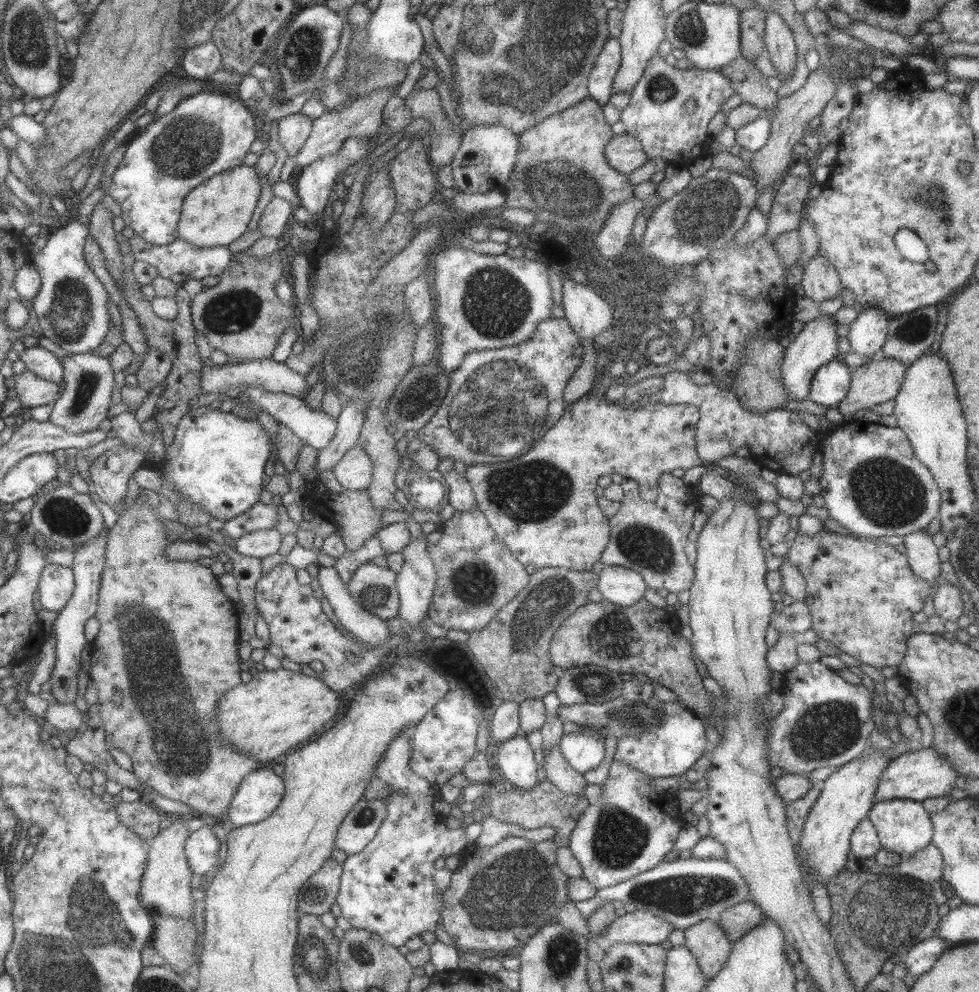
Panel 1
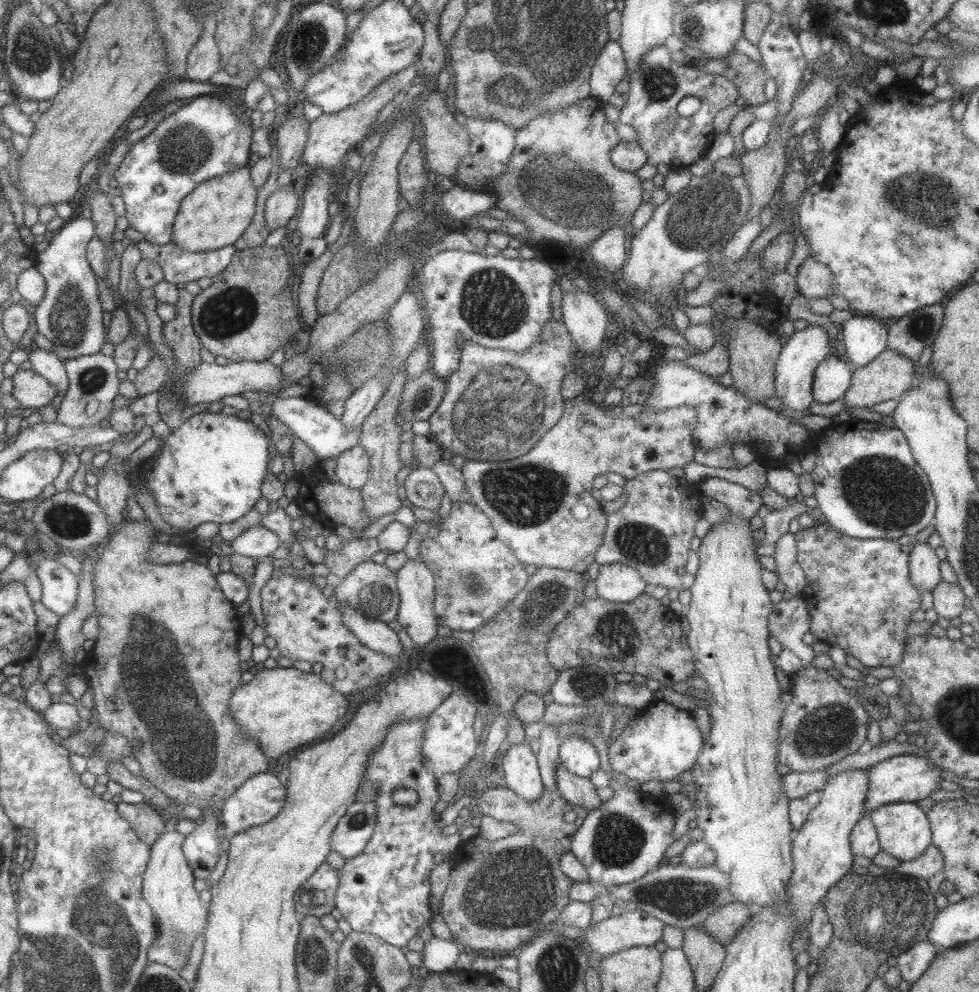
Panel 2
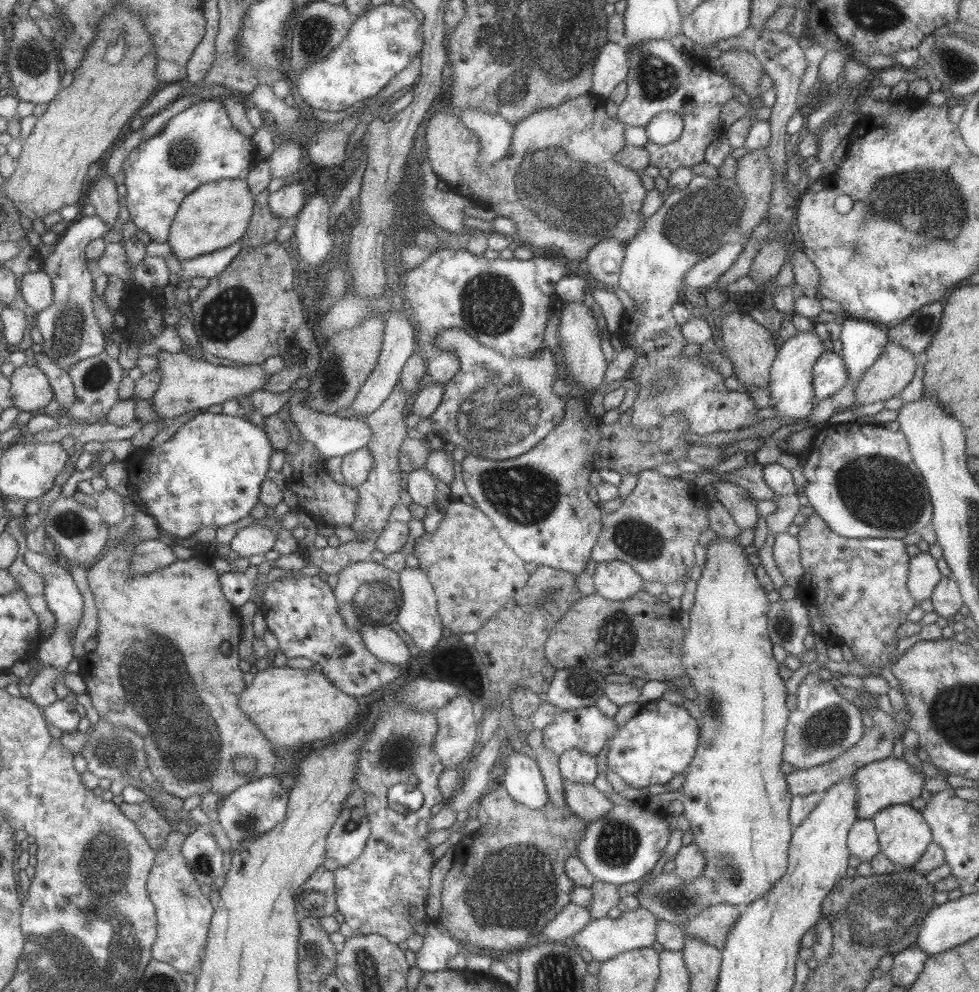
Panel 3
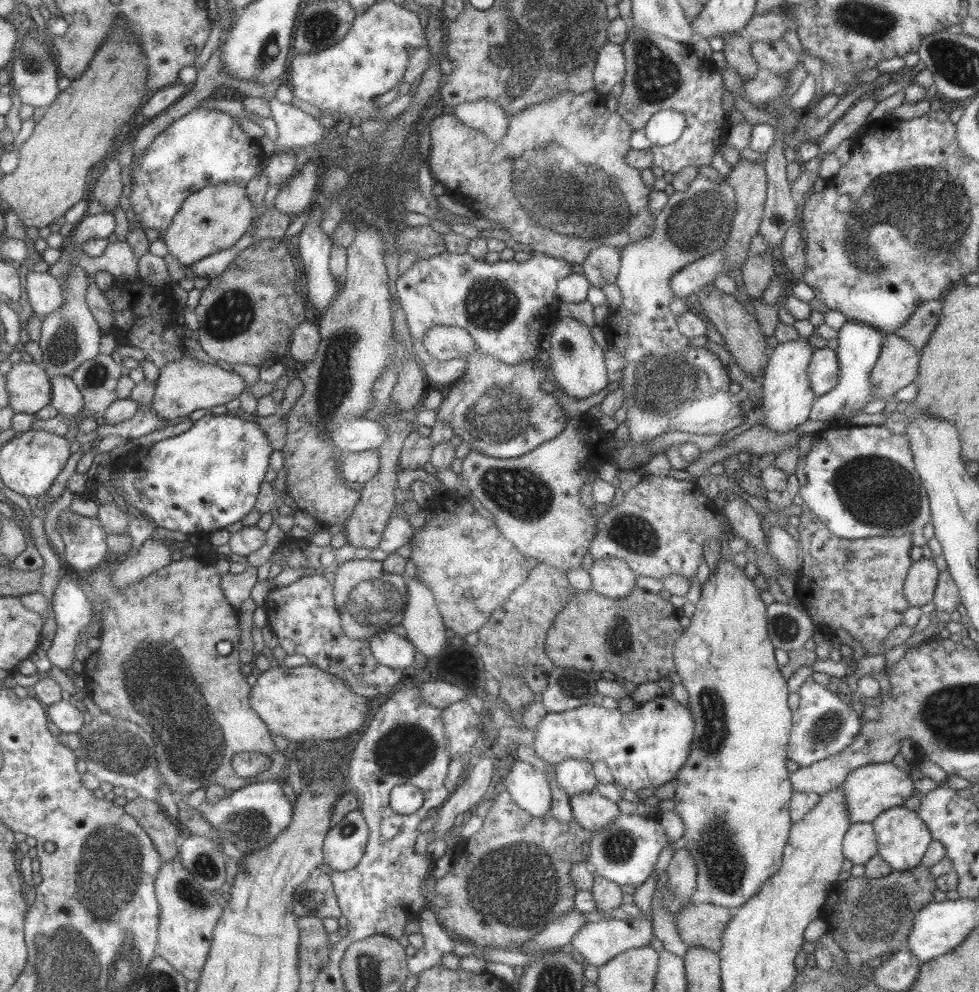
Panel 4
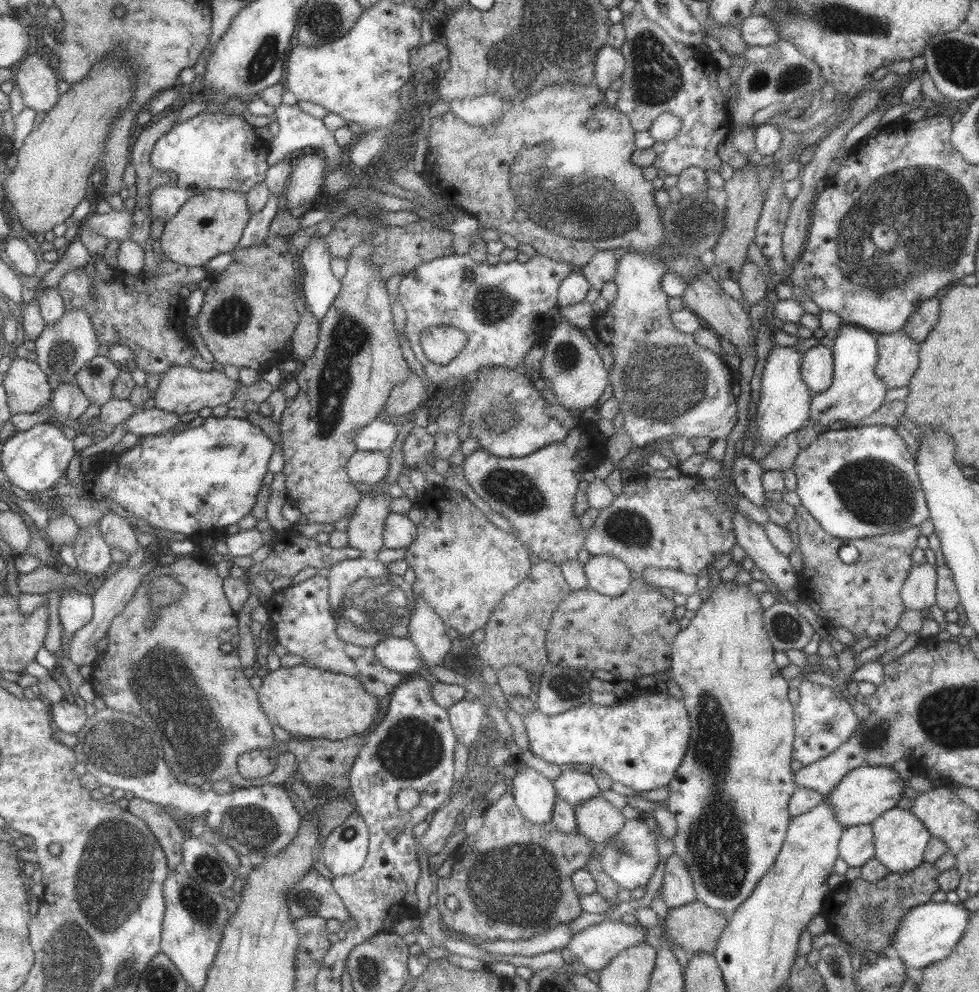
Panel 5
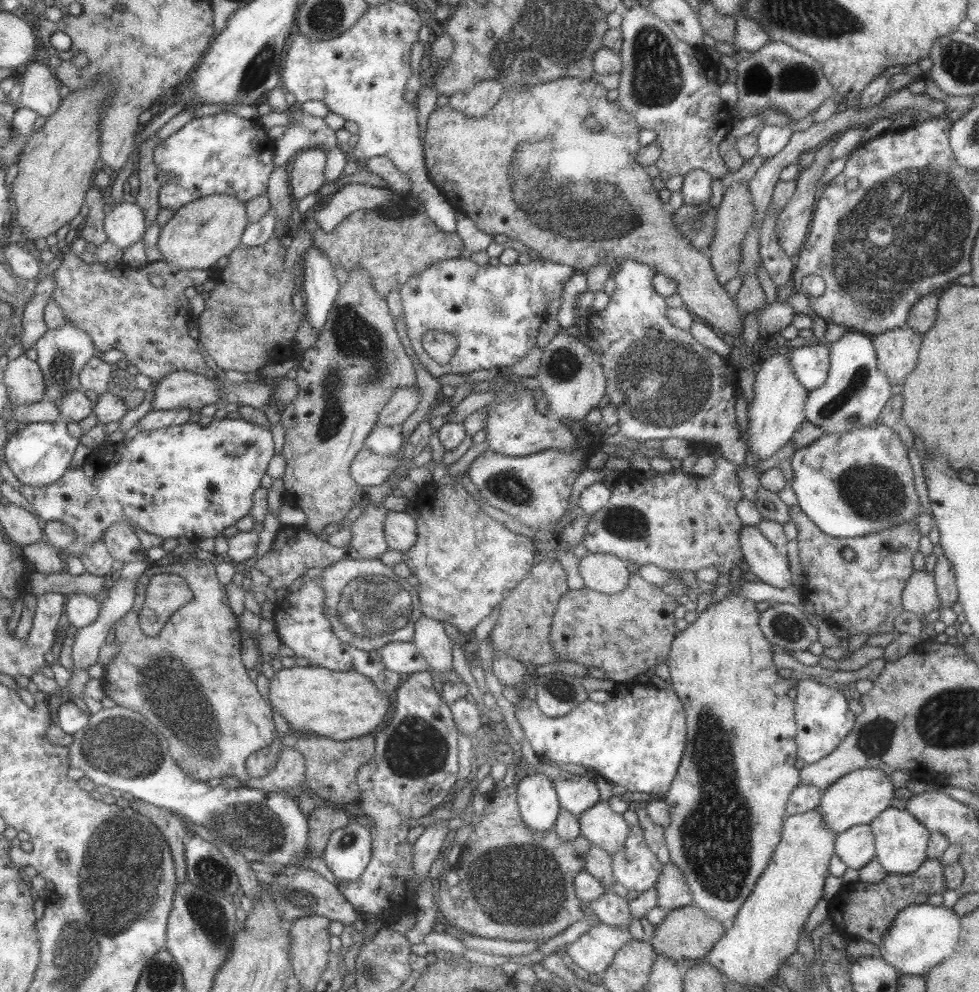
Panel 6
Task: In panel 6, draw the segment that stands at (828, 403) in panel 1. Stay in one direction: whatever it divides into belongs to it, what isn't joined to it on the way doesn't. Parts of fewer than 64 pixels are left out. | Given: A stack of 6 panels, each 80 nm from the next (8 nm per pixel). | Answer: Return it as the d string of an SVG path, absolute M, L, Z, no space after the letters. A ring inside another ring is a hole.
M820 342L793 347L787 352L795 378L808 391L819 388L827 378L829 368L829 344Z

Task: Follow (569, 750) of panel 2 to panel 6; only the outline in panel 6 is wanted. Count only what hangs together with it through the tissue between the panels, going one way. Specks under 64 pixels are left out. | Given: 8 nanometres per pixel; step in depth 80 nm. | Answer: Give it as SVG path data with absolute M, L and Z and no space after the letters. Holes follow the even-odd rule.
M562 774L552 781L552 785L556 790L560 808L569 811L577 818L580 812L599 801L599 793L594 779L581 775L568 777L566 774Z

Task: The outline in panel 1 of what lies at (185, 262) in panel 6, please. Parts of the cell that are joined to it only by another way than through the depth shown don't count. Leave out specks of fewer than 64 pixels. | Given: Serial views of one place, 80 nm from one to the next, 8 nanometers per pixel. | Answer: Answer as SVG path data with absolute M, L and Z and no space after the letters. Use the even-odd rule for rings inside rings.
M235 166L211 176L185 196L176 226L178 238L196 247L227 247L247 230L260 189L259 178L251 166Z

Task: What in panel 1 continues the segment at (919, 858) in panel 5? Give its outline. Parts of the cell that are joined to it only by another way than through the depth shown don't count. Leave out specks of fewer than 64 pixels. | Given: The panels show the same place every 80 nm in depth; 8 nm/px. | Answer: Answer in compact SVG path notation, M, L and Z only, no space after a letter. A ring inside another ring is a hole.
M892 798L874 802L868 810L869 822L875 827L880 846L901 855L910 855L924 849L932 840L930 814L919 801Z

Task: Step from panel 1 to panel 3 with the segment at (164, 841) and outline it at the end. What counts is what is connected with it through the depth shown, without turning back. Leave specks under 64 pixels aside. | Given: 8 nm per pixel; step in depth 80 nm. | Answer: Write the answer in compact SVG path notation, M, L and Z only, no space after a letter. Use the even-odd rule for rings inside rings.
M171 831L164 845L155 853L147 875L147 896L155 909L156 939L150 948L153 960L167 963L180 973L196 975L199 967L199 953L204 952L209 919L214 911L209 903L206 888L195 881L191 869L180 851L186 836Z

